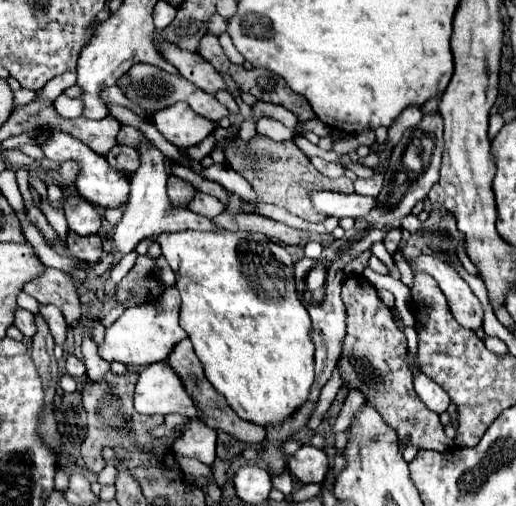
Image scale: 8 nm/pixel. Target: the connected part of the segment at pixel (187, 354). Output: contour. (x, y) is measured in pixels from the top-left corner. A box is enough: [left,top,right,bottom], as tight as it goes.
[167,339,265,443]

